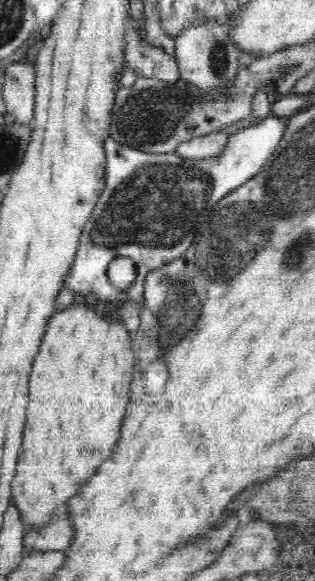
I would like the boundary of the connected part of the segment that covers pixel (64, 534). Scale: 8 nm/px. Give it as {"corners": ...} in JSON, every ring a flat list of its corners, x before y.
{"corners":[[66,515,60,516,54,523,34,530,26,528,24,533,24,548,30,553,44,551,66,551,74,538,74,527]]}

